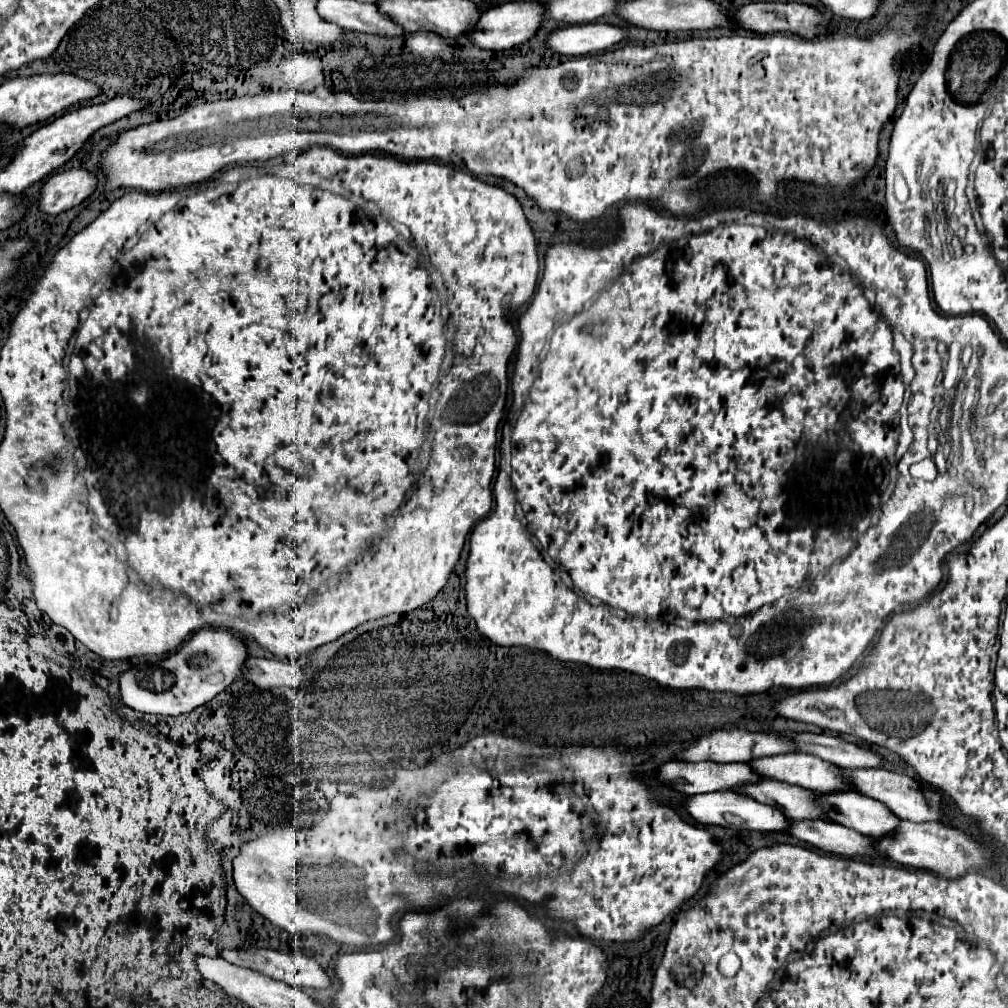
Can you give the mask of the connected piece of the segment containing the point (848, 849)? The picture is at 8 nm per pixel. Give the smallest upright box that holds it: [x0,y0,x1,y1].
[789,820,883,858]

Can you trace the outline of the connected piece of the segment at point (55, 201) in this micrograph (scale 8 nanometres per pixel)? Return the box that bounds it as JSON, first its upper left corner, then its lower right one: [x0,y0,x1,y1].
[39,170,97,214]

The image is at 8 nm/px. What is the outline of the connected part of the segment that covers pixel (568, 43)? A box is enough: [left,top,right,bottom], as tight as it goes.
[547,22,627,56]

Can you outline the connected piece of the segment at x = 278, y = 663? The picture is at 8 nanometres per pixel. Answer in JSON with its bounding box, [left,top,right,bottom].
[243,658,303,688]

